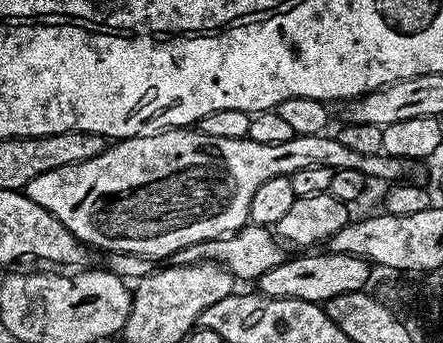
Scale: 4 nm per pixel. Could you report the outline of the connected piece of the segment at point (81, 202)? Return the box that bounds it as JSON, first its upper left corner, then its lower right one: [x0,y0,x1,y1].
[22,128,413,260]

